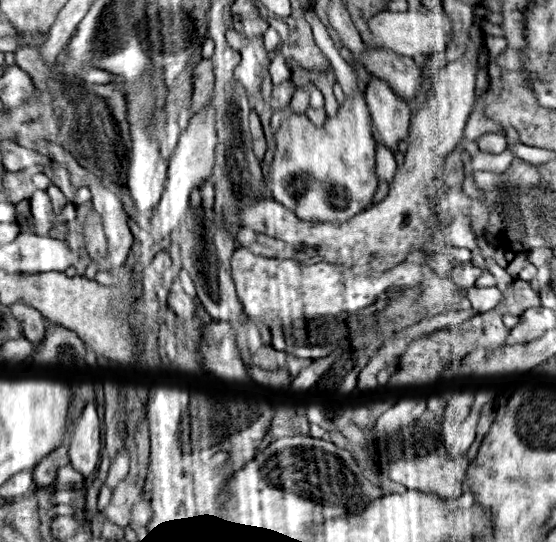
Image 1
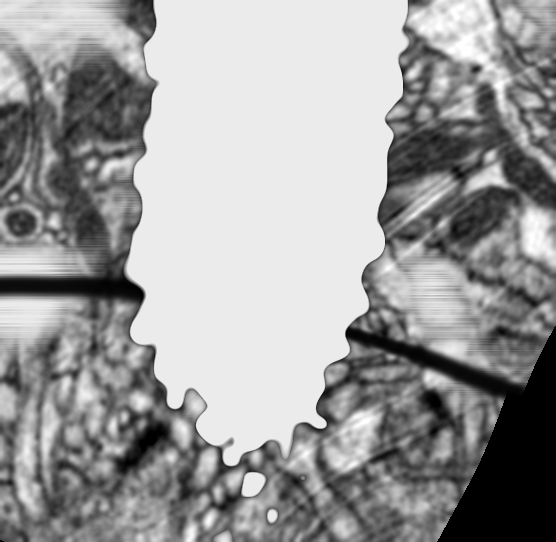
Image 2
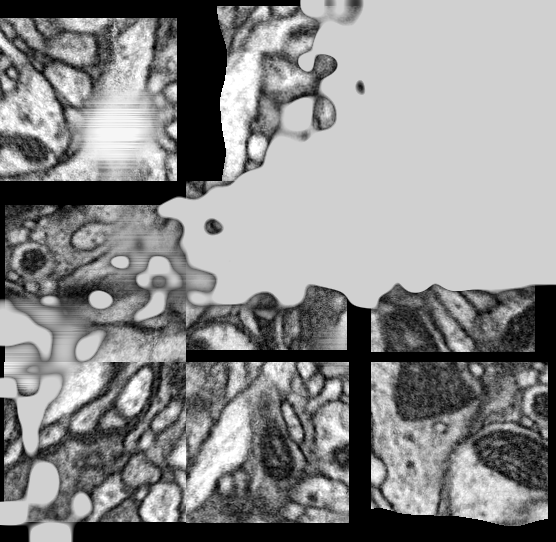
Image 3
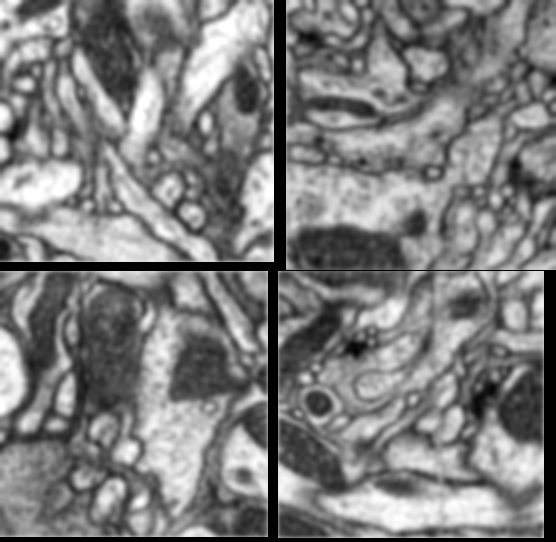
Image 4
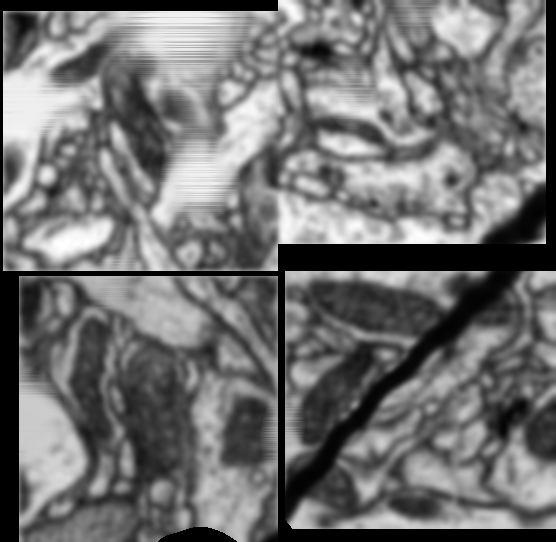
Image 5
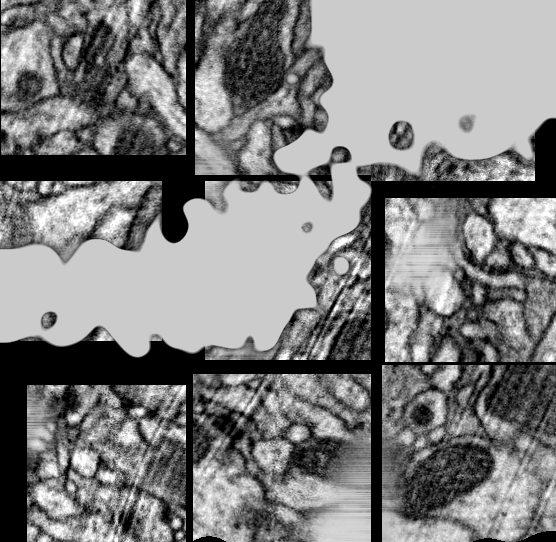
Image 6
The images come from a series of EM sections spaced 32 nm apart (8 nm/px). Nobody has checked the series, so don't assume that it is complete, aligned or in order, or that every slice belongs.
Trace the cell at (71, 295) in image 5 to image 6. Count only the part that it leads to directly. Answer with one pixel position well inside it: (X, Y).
(113, 228)

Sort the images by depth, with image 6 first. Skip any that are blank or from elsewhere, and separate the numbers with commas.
6, 1, 3, 2, 4, 5

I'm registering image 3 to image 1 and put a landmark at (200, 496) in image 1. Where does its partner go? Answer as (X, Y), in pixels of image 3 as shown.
(426, 460)

